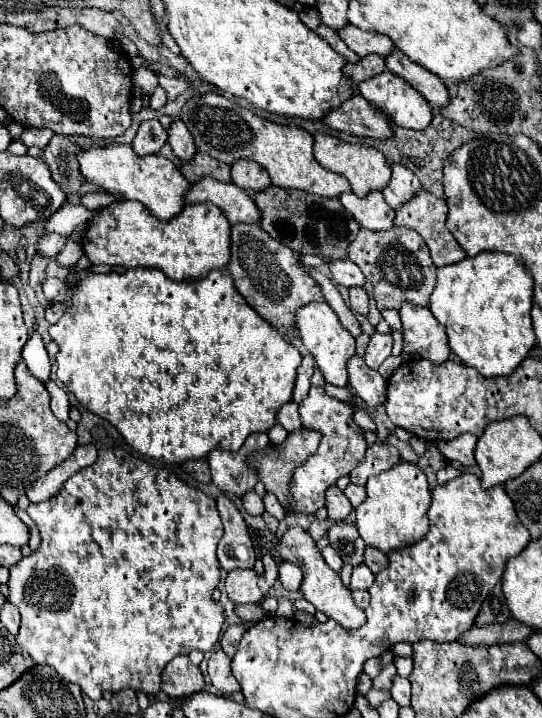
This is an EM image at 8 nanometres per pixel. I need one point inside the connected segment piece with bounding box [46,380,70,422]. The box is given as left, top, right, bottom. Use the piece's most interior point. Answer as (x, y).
(60, 407)

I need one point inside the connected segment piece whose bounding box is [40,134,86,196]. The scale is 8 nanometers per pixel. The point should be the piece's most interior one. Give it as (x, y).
(60, 155)

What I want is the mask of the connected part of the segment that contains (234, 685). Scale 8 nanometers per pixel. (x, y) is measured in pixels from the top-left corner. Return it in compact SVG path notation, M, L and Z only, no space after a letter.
M222 650L212 652L212 656L208 660L208 676L212 680L212 686L222 694L232 694L232 692L240 690L236 678L232 676L232 670L230 670L230 656L226 656Z

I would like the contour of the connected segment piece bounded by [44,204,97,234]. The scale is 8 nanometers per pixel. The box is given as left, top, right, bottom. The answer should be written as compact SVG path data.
M64 204L50 220L44 220L48 232L70 234L78 224L92 220L97 210L88 210L82 204Z

